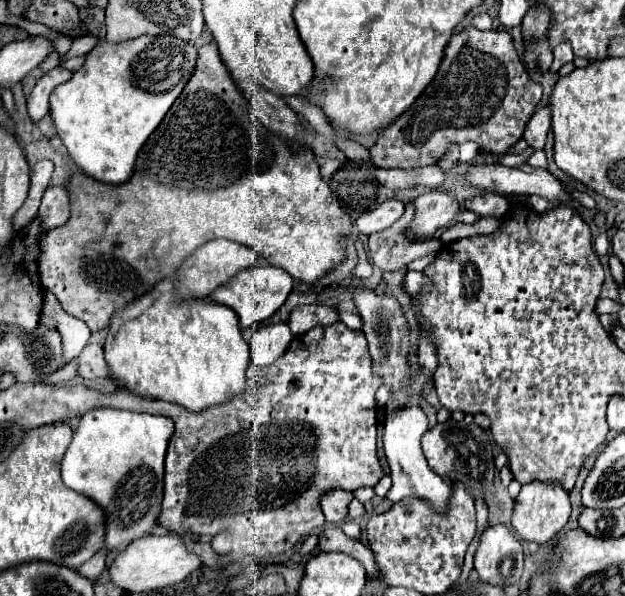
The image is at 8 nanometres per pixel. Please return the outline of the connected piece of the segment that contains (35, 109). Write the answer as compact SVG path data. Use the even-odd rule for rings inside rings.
M55 67L55 69L51 69L49 73L45 73L45 75L37 81L37 85L33 87L33 93L31 93L29 101L27 101L29 115L31 115L33 121L39 121L43 115L49 113L49 95L51 95L51 91L53 91L57 85L69 81L71 77L73 77L73 71L63 69L63 67Z

